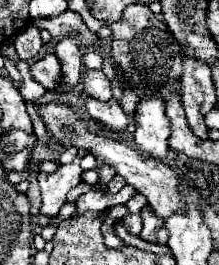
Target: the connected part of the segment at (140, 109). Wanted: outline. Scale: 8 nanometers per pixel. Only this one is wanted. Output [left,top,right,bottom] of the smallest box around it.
[135,96,169,160]

